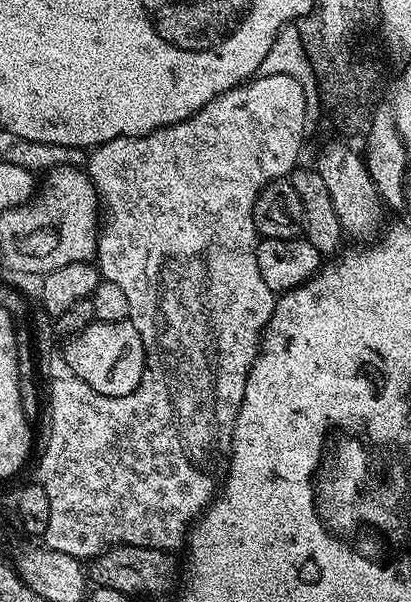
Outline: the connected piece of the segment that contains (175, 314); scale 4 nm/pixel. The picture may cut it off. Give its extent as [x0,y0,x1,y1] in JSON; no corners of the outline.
[39,74,307,558]

